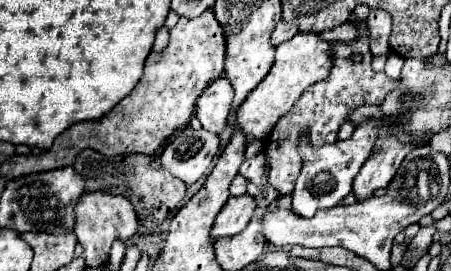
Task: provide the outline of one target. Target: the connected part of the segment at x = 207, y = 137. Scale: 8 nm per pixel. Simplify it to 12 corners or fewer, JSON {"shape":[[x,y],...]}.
{"shape":[[187,126],[159,156],[185,184],[197,182],[219,150],[219,136]]}

